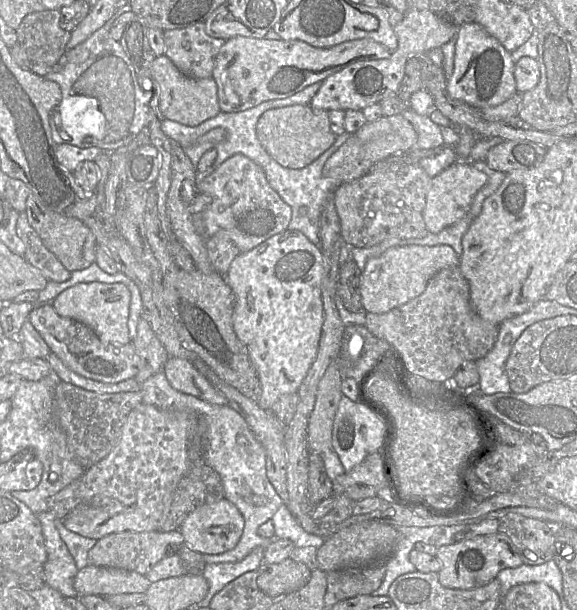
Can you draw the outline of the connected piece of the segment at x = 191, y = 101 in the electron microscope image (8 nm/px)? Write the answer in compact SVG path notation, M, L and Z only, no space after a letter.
M166 55L154 59L151 73L159 88L159 109L165 119L187 126L197 126L215 117L221 111L218 103L217 84L213 77L189 78L181 73Z

